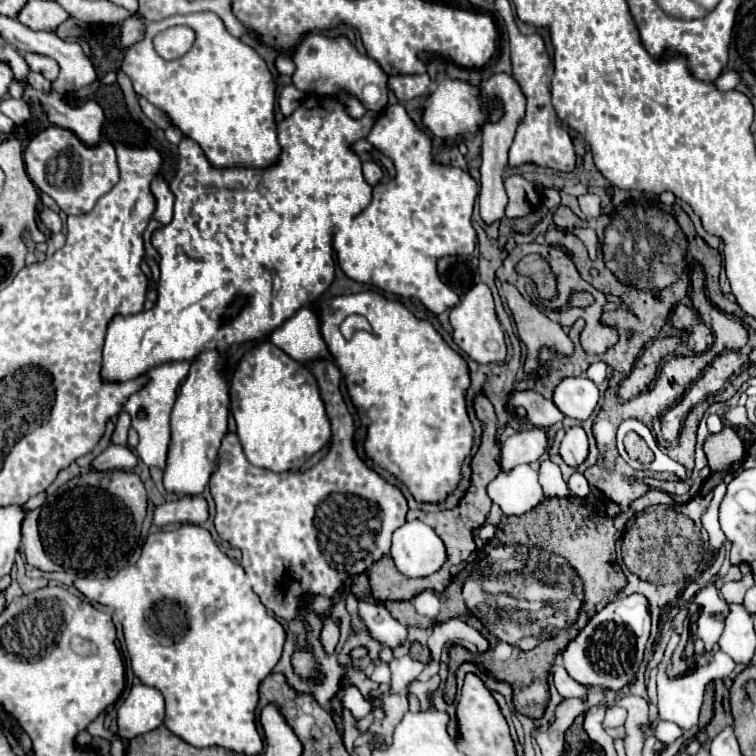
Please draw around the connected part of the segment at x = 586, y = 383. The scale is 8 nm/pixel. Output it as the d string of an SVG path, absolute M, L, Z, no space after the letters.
M585 376L563 378L553 392L555 406L565 416L575 418L575 420L587 420L591 412L595 410L597 400L599 400L599 390Z

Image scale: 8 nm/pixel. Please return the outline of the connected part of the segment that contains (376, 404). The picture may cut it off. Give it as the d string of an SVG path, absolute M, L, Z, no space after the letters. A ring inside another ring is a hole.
M361 292L349 296L331 296L319 298L311 306L319 316L321 336L335 358L335 364L345 374L345 384L349 388L353 404L359 408L359 416L367 426L365 452L367 456L397 476L421 502L437 502L455 490L461 474L459 468L463 458L471 452L473 446L473 428L465 412L465 390L469 388L469 372L463 358L453 352L437 330L425 322L417 320L407 308L395 300L387 300L377 292ZM361 314L369 320L371 332L357 332L351 342L345 340L339 332L339 324L351 316Z

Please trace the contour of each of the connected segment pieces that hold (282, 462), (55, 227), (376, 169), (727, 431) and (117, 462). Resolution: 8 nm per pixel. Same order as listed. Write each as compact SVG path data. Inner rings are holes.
M269 340L253 346L241 358L231 380L231 414L237 422L237 436L247 460L253 466L267 468L271 472L299 470L331 436L331 422L327 418L315 376L309 368L305 368L305 364L295 362L285 352L279 352L279 348Z
M47 206L39 210L39 218L41 218L41 222L43 222L53 234L57 234L57 232L61 230L61 218L59 218L59 214L55 214L55 212L49 210Z
M369 160L369 162L363 164L363 176L365 176L369 186L375 186L383 178L383 170L381 170L381 166L377 162Z
M725 426L717 434L709 434L703 442L703 452L707 456L711 472L729 470L731 466L739 464L743 460L743 442L735 434L733 428Z
M111 444L103 454L93 460L95 470L133 470L137 466L137 456L121 444Z

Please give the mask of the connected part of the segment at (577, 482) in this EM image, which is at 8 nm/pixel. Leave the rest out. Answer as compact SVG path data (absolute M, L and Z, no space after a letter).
M573 472L571 478L569 478L569 482L567 482L567 486L569 486L569 490L571 490L575 496L579 496L579 498L585 498L585 496L591 492L589 482L585 480L585 476L583 476L581 472Z

